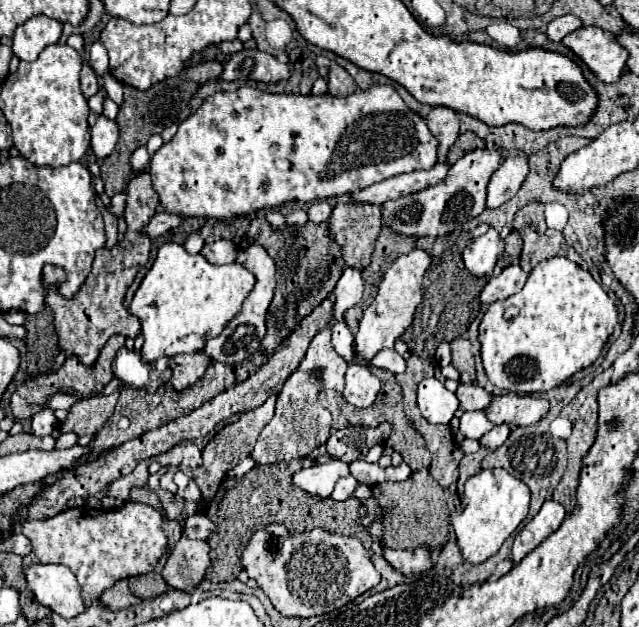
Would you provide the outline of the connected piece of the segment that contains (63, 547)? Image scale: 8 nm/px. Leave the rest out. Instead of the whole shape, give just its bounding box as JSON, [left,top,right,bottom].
[22,501,168,603]

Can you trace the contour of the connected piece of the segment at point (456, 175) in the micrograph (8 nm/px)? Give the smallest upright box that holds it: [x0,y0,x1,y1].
[382,149,502,237]

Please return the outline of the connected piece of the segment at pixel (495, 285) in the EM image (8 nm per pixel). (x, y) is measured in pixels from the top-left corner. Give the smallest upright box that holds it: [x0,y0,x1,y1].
[480,263,528,305]

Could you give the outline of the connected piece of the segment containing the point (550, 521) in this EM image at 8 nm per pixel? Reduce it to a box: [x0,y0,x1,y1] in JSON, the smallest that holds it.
[512,501,566,563]

